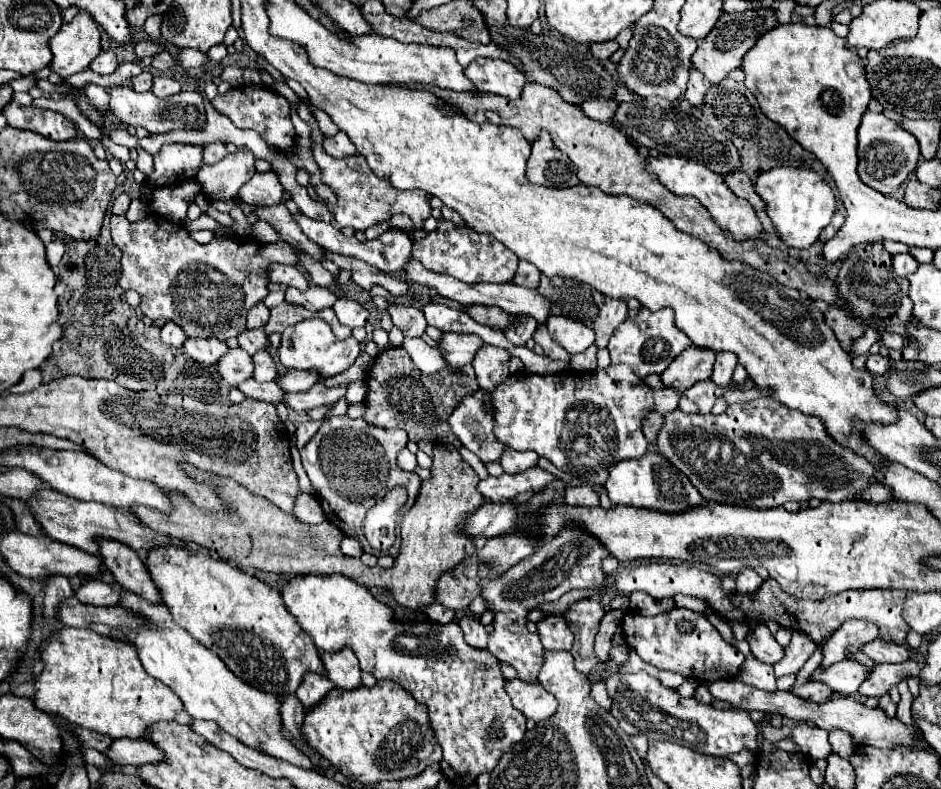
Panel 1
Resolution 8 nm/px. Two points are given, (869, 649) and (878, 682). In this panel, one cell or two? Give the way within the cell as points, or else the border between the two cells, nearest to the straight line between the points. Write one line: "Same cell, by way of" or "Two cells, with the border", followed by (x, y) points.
Two cells, with the border (877, 665), (883, 663), (901, 664), (915, 657)

